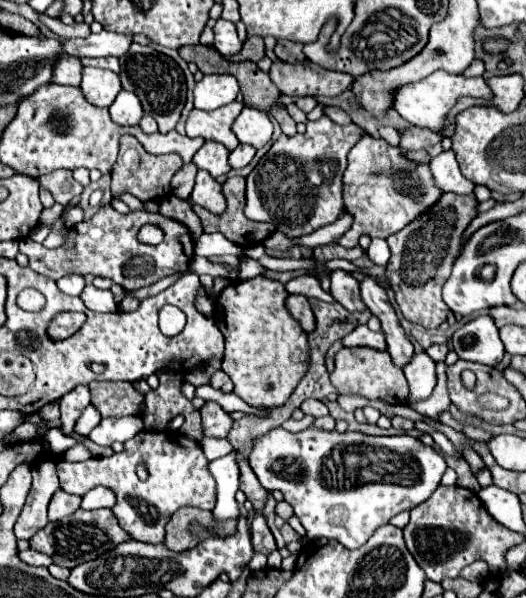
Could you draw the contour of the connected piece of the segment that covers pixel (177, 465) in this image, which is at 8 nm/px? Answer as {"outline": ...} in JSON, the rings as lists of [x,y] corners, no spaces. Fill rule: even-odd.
{"outline":[[[140,431],[124,443],[124,451],[112,457],[90,457],[84,463],[58,461],[60,487],[74,495],[84,495],[96,485],[114,489],[116,505],[112,507],[120,525],[144,543],[160,543],[164,539],[164,525],[180,507],[200,507],[212,511],[216,503],[216,483],[208,473],[208,459],[198,441],[184,437],[180,431]],[[138,463],[148,465],[150,477],[140,481],[136,475]]]}

